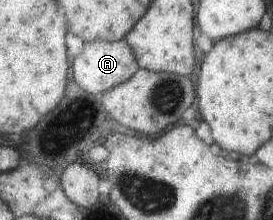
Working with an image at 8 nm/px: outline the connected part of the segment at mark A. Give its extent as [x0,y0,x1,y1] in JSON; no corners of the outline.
[72,39,138,94]

